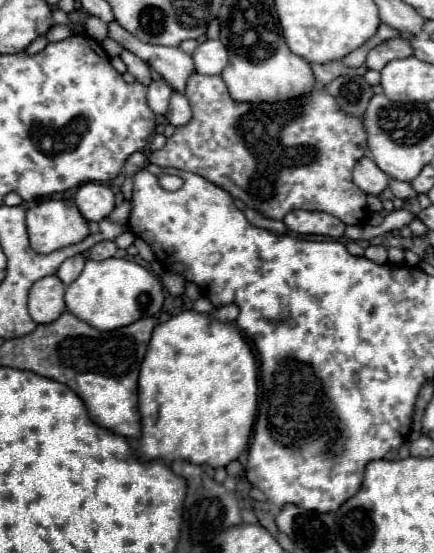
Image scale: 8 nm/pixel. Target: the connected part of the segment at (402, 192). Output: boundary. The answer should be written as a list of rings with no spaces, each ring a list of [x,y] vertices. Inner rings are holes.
[[[392,181],[390,189],[400,199],[414,199],[414,197],[418,197],[418,193],[414,191],[414,187],[410,183],[404,183],[404,181]]]

